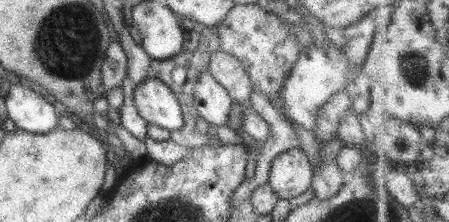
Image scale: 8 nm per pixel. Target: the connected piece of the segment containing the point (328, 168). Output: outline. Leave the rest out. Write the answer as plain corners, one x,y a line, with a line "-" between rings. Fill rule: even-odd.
322,157
320,166
313,171
310,187
314,191
313,197
317,199
329,199
333,197
345,182
345,176
337,168
334,157
324,159

